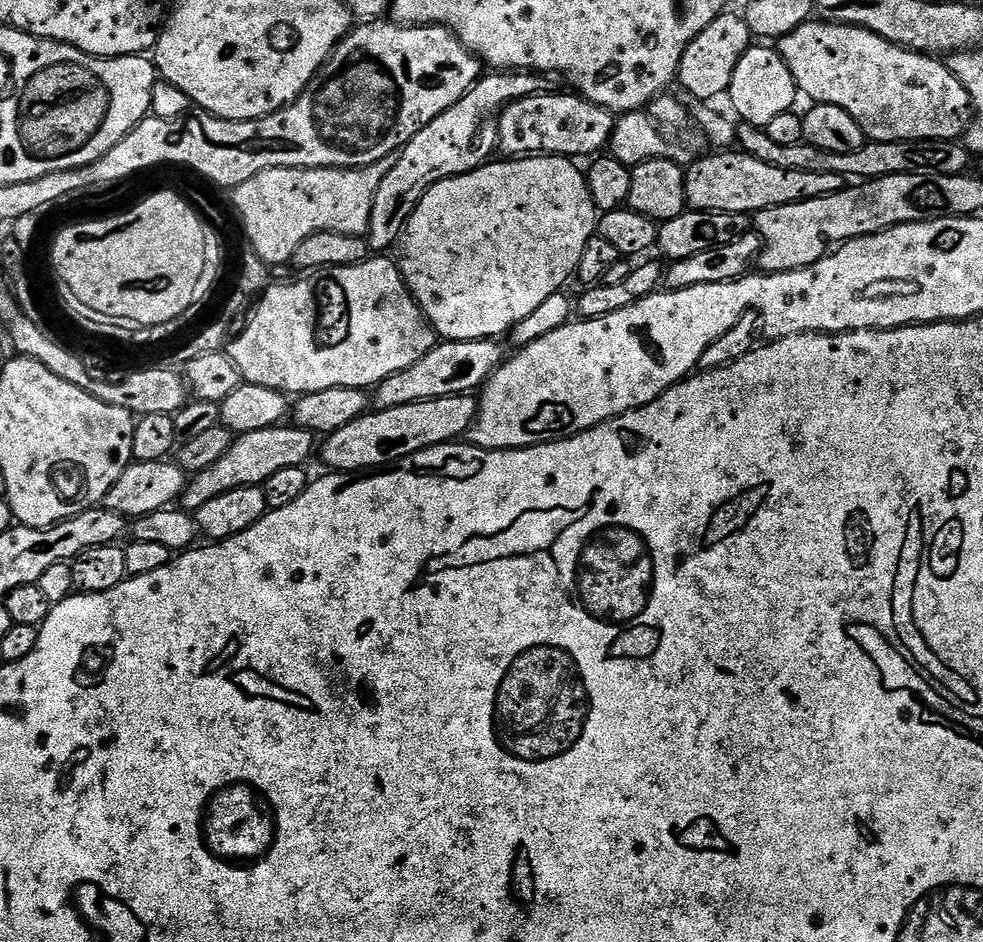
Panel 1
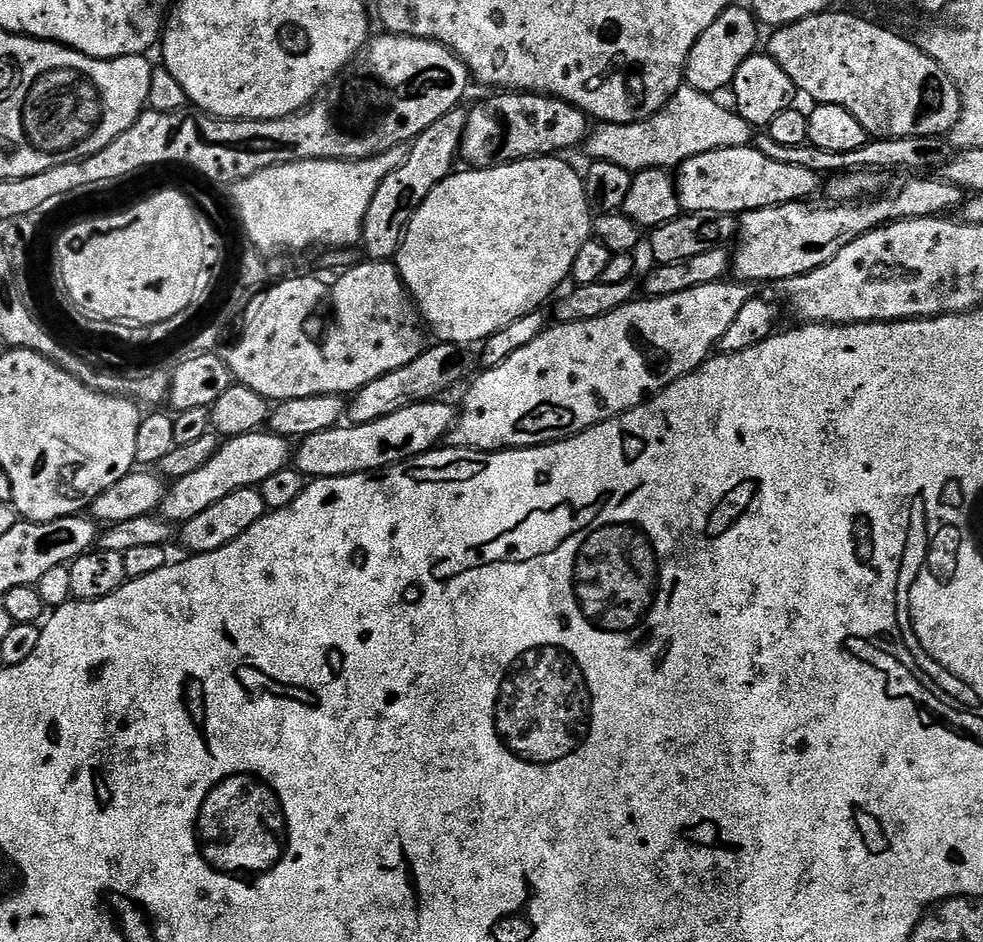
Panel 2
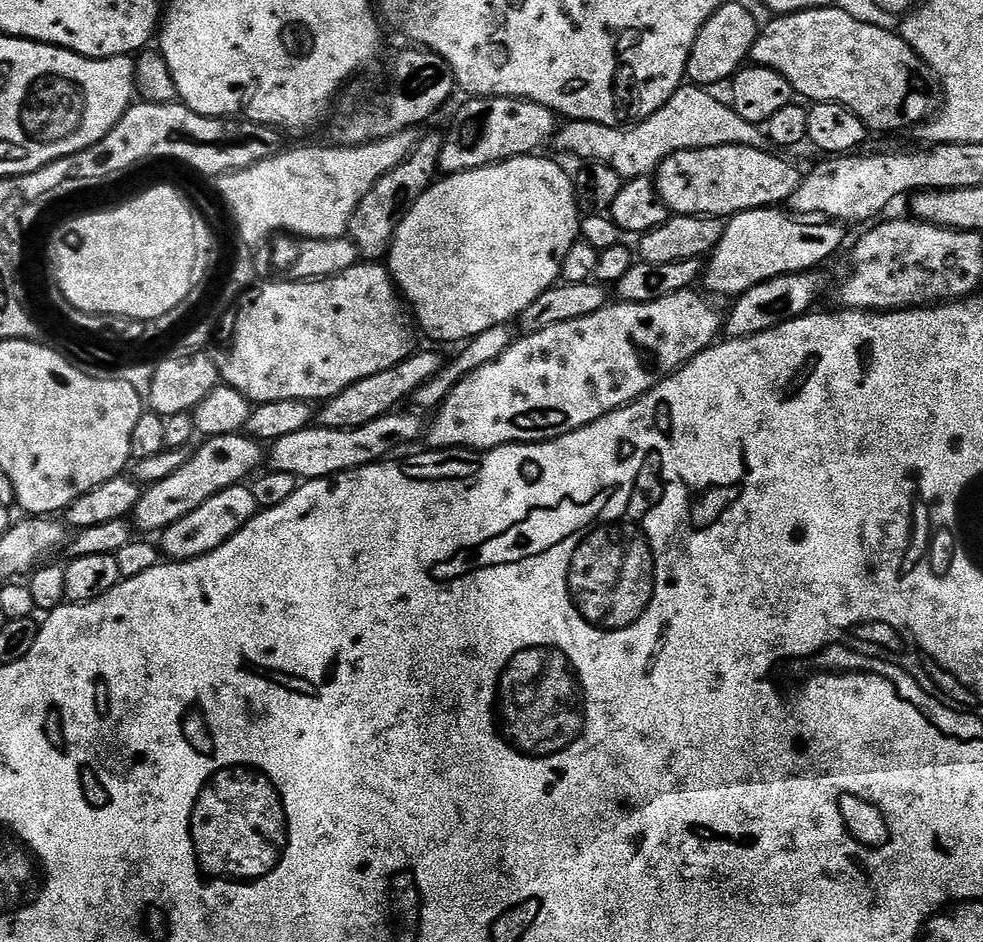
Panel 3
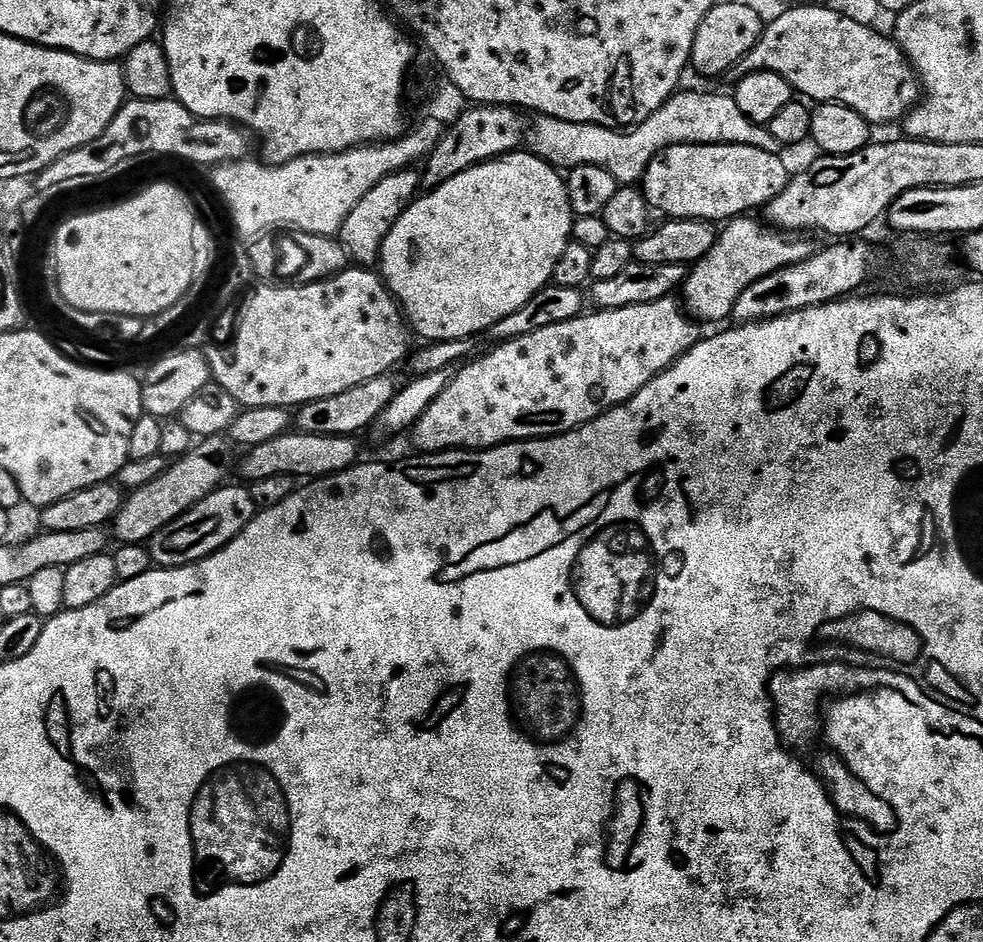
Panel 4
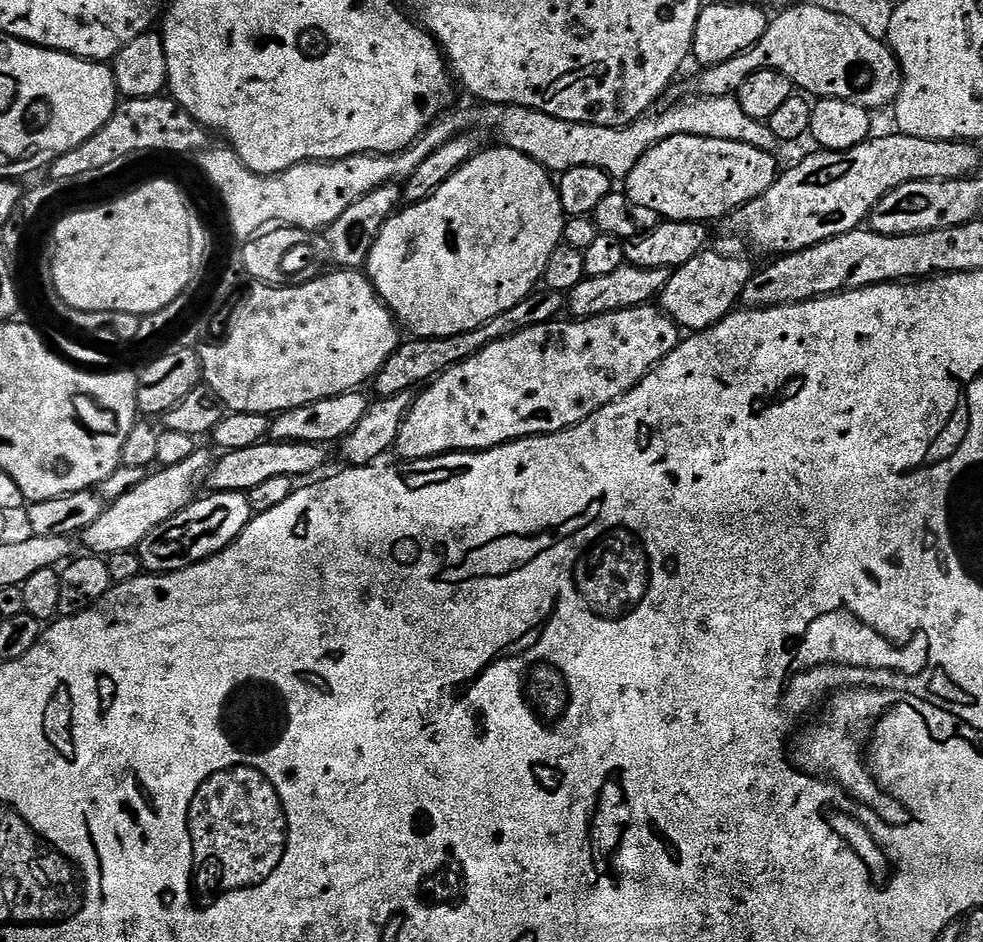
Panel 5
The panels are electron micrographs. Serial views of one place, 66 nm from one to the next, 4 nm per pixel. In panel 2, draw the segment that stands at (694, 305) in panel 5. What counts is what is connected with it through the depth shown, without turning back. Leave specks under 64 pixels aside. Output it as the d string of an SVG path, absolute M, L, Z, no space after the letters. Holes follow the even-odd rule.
M943 178L908 180L893 196L883 196L868 198L863 202L779 204L743 213L738 220L738 239L734 244L731 275L748 286L804 276L833 260L838 250L850 246L850 242L862 238L875 228L898 220L917 220L923 216L943 217L955 213L952 211L956 207L957 211L966 200L963 188Z

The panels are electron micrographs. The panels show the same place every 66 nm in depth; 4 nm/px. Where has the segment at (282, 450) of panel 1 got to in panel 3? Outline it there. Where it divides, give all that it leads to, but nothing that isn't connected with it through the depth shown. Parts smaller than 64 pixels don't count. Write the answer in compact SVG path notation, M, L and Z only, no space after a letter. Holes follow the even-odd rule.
M235 432L209 436L203 443L197 452L193 451L189 455L186 466L181 466L176 473L170 474L170 478L162 478L162 482L149 484L143 489L134 513L135 527L144 531L141 533L163 533L174 522L186 518L186 514L194 514L194 510L198 510L202 502L210 502L210 498L222 494L222 490L244 484L249 477L261 471L266 460L261 441L253 440L247 434Z

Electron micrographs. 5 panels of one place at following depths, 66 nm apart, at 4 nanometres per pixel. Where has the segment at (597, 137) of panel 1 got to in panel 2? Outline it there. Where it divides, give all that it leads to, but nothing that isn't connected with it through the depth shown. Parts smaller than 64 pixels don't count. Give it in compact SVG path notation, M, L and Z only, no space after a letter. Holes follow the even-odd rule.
M504 90L499 94L488 95L492 96L467 109L459 159L463 163L465 160L469 169L564 154L567 148L579 149L588 138L590 117L581 108L559 100L557 96L519 90Z

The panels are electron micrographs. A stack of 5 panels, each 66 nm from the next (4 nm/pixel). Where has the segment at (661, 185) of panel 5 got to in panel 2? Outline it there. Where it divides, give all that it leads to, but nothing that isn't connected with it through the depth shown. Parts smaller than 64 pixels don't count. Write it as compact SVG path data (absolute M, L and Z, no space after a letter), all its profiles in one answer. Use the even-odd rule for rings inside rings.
M754 146L743 148L712 149L708 153L698 154L694 158L686 158L675 169L676 189L680 206L684 212L730 212L743 214L759 208L769 208L779 204L795 204L807 201L816 191L821 191L821 173L805 170L803 166L786 166L786 162L774 162L774 158L766 158Z

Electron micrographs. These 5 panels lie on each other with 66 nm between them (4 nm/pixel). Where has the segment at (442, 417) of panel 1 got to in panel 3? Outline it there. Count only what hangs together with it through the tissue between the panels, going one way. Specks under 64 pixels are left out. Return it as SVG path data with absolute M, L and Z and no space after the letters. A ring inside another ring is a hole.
M404 411L389 412L387 416L378 418L366 426L350 430L330 430L319 426L303 428L298 430L298 434L271 441L266 452L267 463L271 471L294 474L302 482L336 476L340 472L349 472L367 464L377 463L391 457L395 448L400 448L403 444L412 444L419 436L421 439L422 424L420 428L419 418Z

